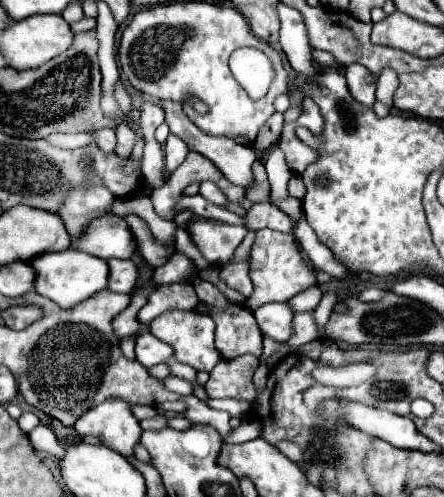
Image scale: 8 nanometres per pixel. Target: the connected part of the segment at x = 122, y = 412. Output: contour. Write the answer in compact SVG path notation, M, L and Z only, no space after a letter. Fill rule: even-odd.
M108 399L92 411L86 411L74 429L80 437L100 437L110 449L122 455L134 455L134 447L140 443L140 423L132 415L132 405L124 399Z

